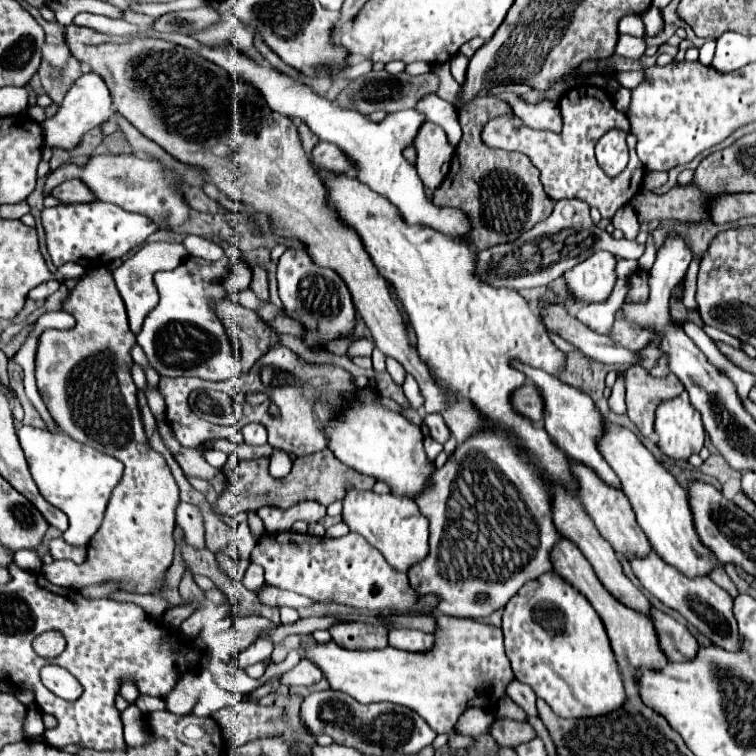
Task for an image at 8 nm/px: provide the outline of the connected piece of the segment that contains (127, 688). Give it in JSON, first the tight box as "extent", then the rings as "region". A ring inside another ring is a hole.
{"extent":[122,679,138,703],"region":[[[124,679],[122,681],[122,697],[128,701],[128,703],[134,703],[136,697],[138,697],[138,687],[132,679]]]}

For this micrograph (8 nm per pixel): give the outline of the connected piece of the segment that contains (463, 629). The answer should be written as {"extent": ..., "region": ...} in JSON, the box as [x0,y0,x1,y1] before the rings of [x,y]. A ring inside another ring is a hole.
{"extent":[302,615,514,751],"region":[[[436,615],[436,631],[434,631],[436,643],[432,651],[424,653],[410,653],[410,651],[400,651],[394,647],[384,647],[384,649],[374,649],[374,651],[348,651],[334,641],[330,643],[308,643],[308,647],[302,651],[308,659],[312,659],[328,677],[330,687],[348,693],[360,703],[376,703],[376,701],[390,701],[404,705],[412,711],[416,711],[432,731],[438,735],[448,735],[448,747],[452,751],[466,751],[468,747],[474,745],[472,735],[458,735],[456,733],[456,721],[468,707],[492,707],[496,705],[498,699],[506,697],[506,687],[508,683],[514,681],[508,657],[504,653],[504,643],[502,643],[502,629],[494,625],[482,625],[476,623],[470,617],[450,617],[450,615]]]}

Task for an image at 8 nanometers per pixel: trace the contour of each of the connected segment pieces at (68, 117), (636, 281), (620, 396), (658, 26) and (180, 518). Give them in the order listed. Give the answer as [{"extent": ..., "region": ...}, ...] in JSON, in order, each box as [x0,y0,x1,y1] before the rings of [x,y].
[{"extent":[40,73,114,149],"region":[[[86,73],[70,87],[70,91],[66,93],[64,103],[60,105],[60,109],[52,117],[48,117],[48,119],[44,119],[40,123],[44,145],[50,147],[50,149],[54,149],[54,147],[72,149],[72,147],[76,147],[80,143],[80,139],[90,129],[98,127],[102,121],[110,119],[112,115],[114,115],[112,97],[108,93],[108,87],[106,87],[104,79],[100,75],[96,75],[96,73]]]},{"extent":[626,271,648,301],"region":[[[636,271],[632,277],[630,277],[630,291],[628,291],[628,297],[626,301],[644,301],[648,297],[648,273],[642,273],[642,271]]]},{"extent":[608,377,626,415],"region":[[[618,377],[614,387],[612,387],[612,395],[608,399],[608,405],[610,409],[616,413],[616,415],[626,415],[626,403],[624,403],[624,381]]]},{"extent":[642,7,664,37],"region":[[[648,7],[642,15],[642,21],[644,21],[644,35],[646,37],[656,37],[662,33],[664,29],[664,19],[662,19],[662,11],[658,7]]]},{"extent":[176,503,204,547],"region":[[[180,503],[176,523],[184,529],[185,539],[192,547],[204,547],[204,517],[196,505]]]}]

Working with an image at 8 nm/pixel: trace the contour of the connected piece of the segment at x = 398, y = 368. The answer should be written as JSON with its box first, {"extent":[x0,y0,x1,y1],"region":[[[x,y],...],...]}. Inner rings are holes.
{"extent":[386,357,404,385],"region":[[[386,357],[386,371],[392,375],[392,379],[398,383],[398,385],[402,385],[404,383],[404,367],[396,361],[396,359],[392,359],[392,357]]]}

